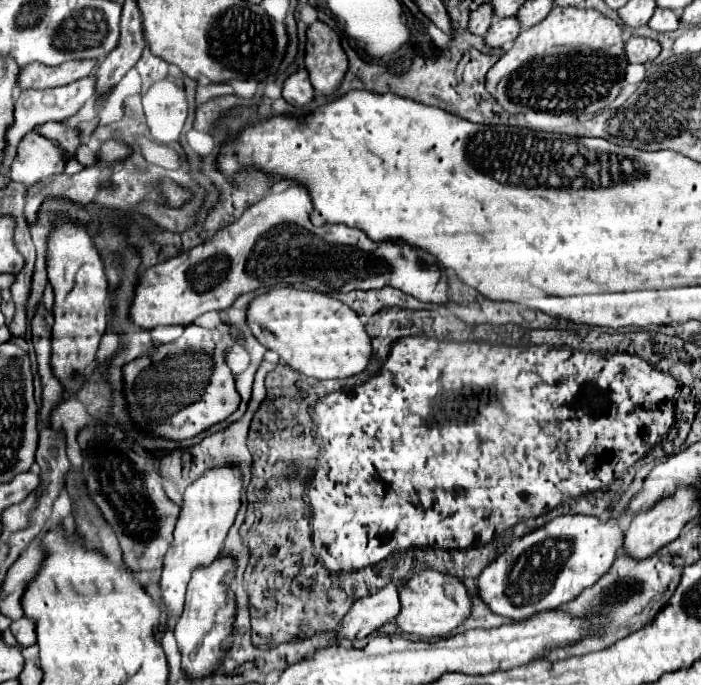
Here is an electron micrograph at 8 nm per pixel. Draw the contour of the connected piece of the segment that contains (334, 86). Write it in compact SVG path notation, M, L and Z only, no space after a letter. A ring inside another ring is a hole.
M314 23L308 29L306 69L312 87L324 95L336 93L346 77L348 57L340 45L340 37L324 23Z

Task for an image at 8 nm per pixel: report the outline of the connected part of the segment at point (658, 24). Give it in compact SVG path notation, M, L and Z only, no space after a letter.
M656 9L648 27L654 31L676 31L680 27L680 13L668 9Z

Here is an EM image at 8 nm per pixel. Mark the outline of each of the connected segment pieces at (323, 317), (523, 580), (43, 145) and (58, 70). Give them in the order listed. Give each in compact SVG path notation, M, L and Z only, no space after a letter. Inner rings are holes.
M282 287L256 297L248 307L248 327L252 329L254 337L266 349L276 351L286 365L314 379L342 379L358 375L366 369L372 357L372 337L366 333L358 313L354 313L346 303L316 291Z
M560 515L540 529L512 541L478 577L484 603L508 619L526 619L572 601L582 589L594 585L624 549L624 531L614 517Z
M30 131L18 145L18 155L12 163L10 175L12 181L32 187L50 175L60 175L64 167L66 155L44 135Z
M96 61L86 63L62 63L58 67L42 65L42 63L30 63L22 67L18 75L18 89L48 89L72 83L74 79L82 79L82 75L90 75Z

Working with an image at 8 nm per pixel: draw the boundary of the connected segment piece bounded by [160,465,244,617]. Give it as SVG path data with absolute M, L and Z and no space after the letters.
M222 465L222 467L208 469L204 475L200 475L194 483L186 487L176 529L174 529L174 541L164 557L164 569L160 579L160 591L168 615L178 617L182 613L184 593L192 571L196 567L210 565L222 551L228 529L232 527L234 517L240 509L242 485L244 485L242 471L232 465Z

